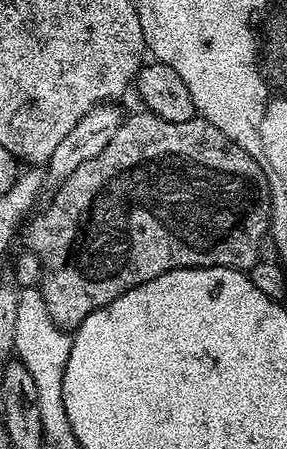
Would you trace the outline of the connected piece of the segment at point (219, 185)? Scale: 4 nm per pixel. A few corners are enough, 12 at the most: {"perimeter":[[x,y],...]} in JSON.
{"perimeter":[[123,118],[24,227],[52,321],[185,267],[249,272],[260,165]]}

